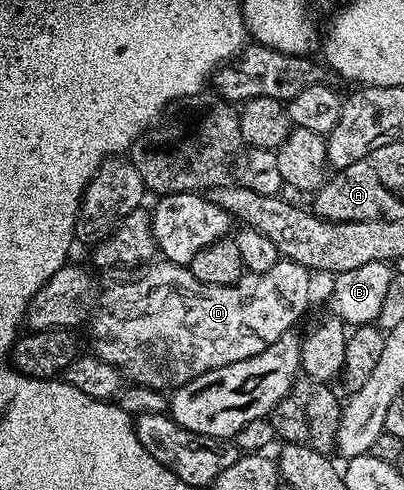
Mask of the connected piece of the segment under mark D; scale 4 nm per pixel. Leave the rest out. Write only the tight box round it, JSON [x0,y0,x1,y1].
[89,258,311,390]

